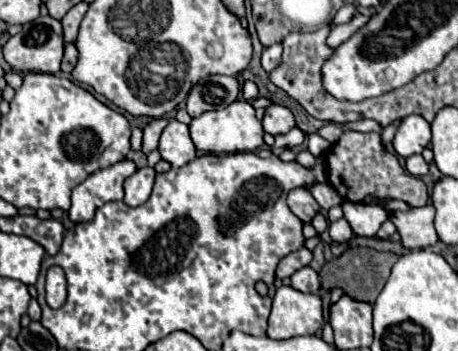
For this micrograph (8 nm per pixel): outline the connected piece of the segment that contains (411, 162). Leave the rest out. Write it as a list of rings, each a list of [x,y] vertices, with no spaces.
[[[415,154],[415,156],[409,156],[407,158],[407,172],[411,174],[411,176],[417,176],[417,178],[421,178],[421,176],[425,176],[427,174],[427,162],[423,160],[423,156],[421,154]]]

